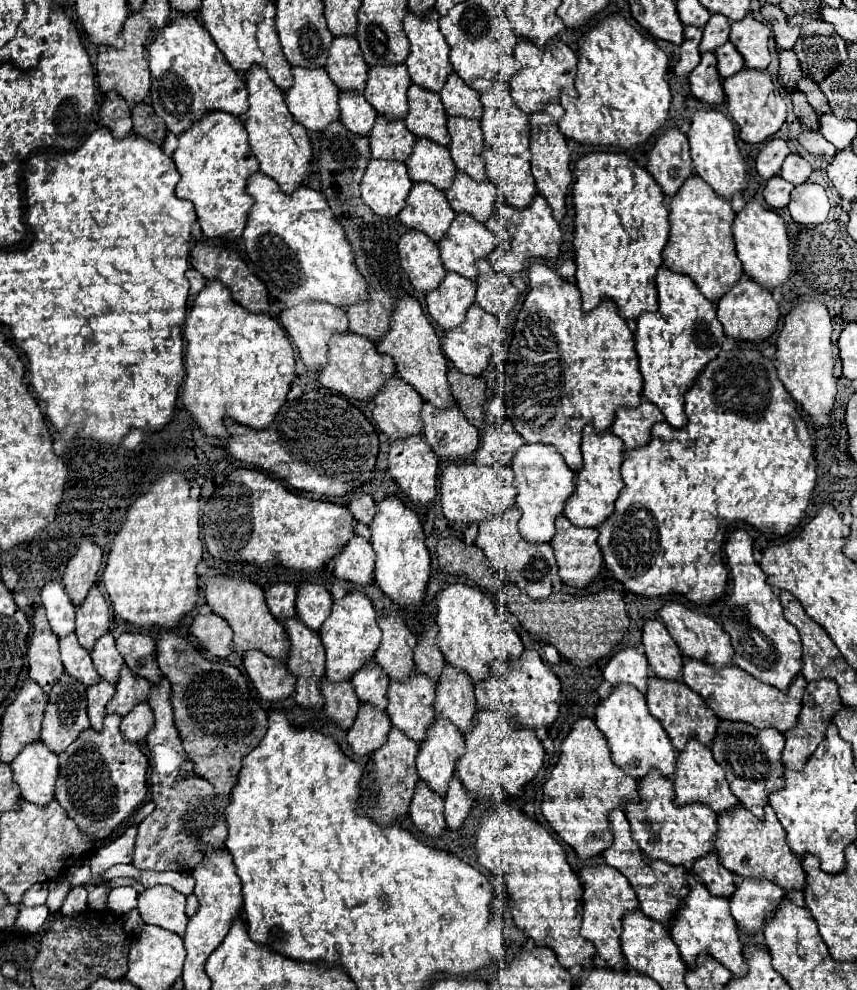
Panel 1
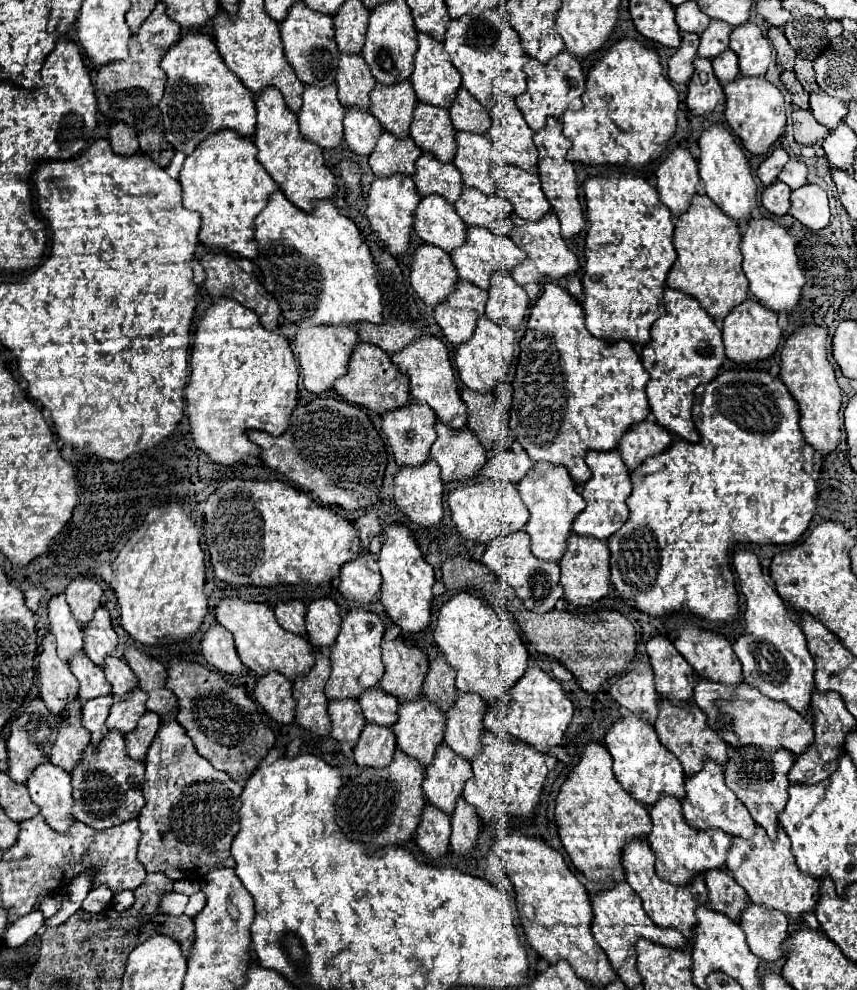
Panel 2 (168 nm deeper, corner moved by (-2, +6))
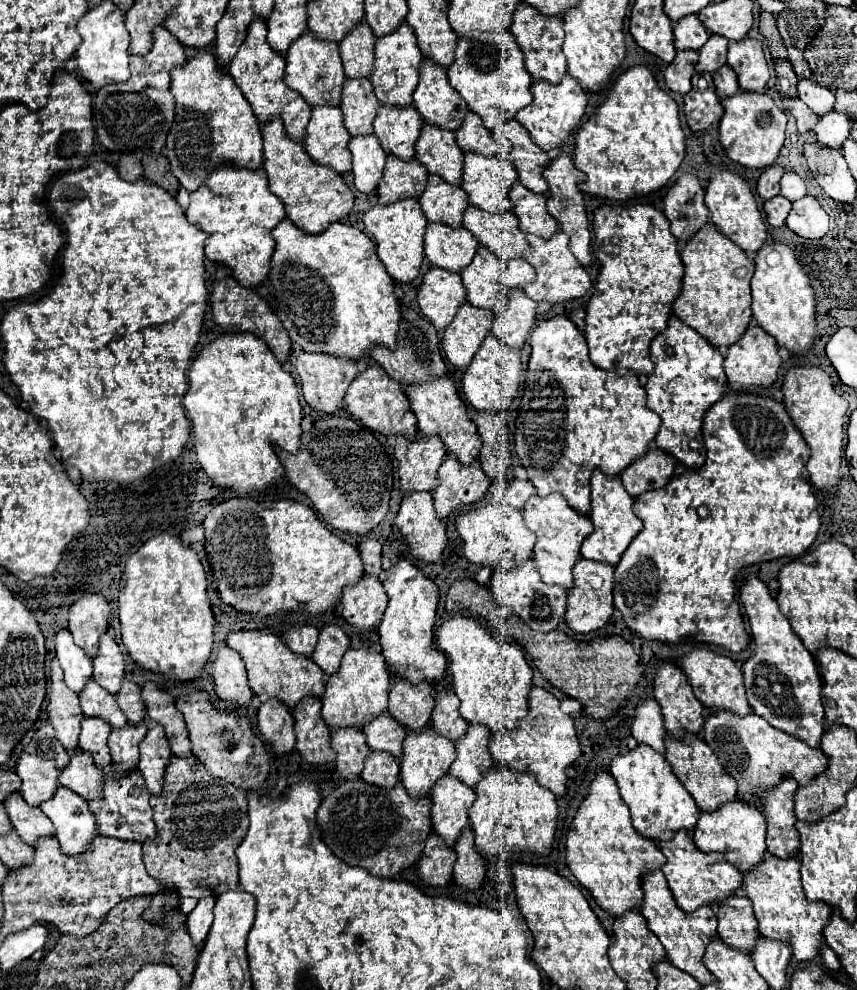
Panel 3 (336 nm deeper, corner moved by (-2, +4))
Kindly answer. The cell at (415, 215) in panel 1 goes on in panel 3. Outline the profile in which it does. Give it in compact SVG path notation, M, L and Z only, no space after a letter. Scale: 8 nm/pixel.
M429 223L425 233L425 255L433 267L451 273L463 271L479 249L477 239L465 227L451 229L443 223Z

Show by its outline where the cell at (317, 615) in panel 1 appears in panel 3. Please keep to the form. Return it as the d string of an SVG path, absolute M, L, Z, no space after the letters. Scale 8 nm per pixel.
M327 625L319 633L319 641L317 641L317 647L311 659L323 669L325 675L335 675L349 647L351 647L349 637L341 631L341 627Z

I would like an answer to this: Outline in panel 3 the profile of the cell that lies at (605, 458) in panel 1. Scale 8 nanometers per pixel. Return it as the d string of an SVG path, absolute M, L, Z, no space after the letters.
M595 471L591 477L591 521L595 525L595 531L583 541L581 557L603 561L613 567L621 561L621 555L629 547L633 537L643 529L643 521L633 513L633 499L623 489L623 483L619 483L619 477L607 479L601 471Z

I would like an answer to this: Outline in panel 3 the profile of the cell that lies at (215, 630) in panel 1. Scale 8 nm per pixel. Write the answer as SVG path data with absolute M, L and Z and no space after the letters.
M227 645L219 647L217 659L213 661L213 679L215 695L219 697L219 701L227 703L235 711L249 707L253 695L247 685L247 671L243 671L239 653L231 651L231 647Z

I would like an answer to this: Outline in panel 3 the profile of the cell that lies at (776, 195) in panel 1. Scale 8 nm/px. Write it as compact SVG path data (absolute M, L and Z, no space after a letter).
M777 195L777 197L769 199L769 201L765 201L763 209L767 213L769 225L771 227L781 227L785 223L789 211L791 211L791 201L785 199L785 197L781 197L781 195Z

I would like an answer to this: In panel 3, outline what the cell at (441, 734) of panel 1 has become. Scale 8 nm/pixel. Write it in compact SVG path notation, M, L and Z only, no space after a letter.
M445 775L433 787L431 801L433 801L431 809L433 833L437 833L445 841L445 845L453 849L455 841L469 825L467 811L475 801L475 791L459 783L457 779L451 779L451 775Z

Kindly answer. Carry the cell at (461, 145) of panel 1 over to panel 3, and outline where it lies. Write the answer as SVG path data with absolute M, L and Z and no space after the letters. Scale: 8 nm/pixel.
M467 155L463 169L463 191L469 195L469 203L487 213L505 213L513 209L509 191L519 179L513 165L501 165L497 157Z

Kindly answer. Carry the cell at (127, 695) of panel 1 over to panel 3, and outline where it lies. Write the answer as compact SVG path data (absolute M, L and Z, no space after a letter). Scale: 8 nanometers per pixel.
M127 725L123 729L113 729L109 735L109 749L113 755L113 771L117 777L135 771L139 763L139 743L147 733L147 725Z

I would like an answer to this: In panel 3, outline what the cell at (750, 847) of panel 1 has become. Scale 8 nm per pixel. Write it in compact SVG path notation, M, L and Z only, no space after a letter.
M765 855L763 863L749 871L743 881L743 891L753 903L753 911L759 921L759 933L767 939L787 941L791 945L791 965L801 965L813 961L821 953L823 945L823 929L831 919L833 909L825 903L811 903L803 895L801 879L799 879L799 859L777 859L773 855Z

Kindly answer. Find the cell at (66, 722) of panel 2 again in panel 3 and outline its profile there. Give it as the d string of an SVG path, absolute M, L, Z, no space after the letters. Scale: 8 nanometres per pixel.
M73 751L69 767L63 769L63 775L59 777L59 785L75 791L83 799L101 799L103 797L103 781L105 773L95 767L91 761L91 755L85 751Z

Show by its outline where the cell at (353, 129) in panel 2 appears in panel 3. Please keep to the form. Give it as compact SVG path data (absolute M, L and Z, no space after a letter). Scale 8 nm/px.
M375 135L351 137L349 151L353 157L355 187L365 195L375 195L387 159L387 153L379 145L379 139L375 139Z

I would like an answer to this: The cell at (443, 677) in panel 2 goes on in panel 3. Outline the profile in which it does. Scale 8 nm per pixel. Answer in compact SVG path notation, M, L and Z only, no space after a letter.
M443 689L437 695L431 725L435 727L435 731L439 735L451 739L453 743L457 743L459 739L465 737L467 721L459 715L459 699L455 697L455 693L451 689Z

